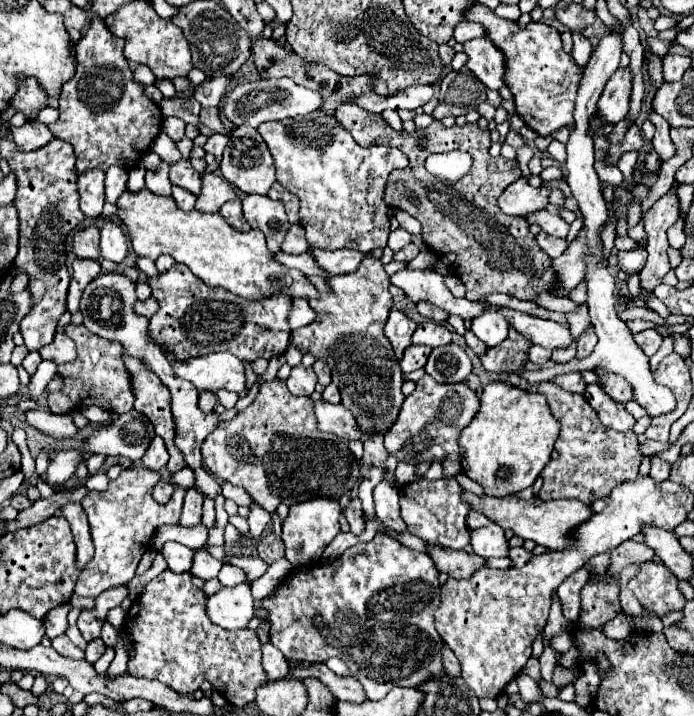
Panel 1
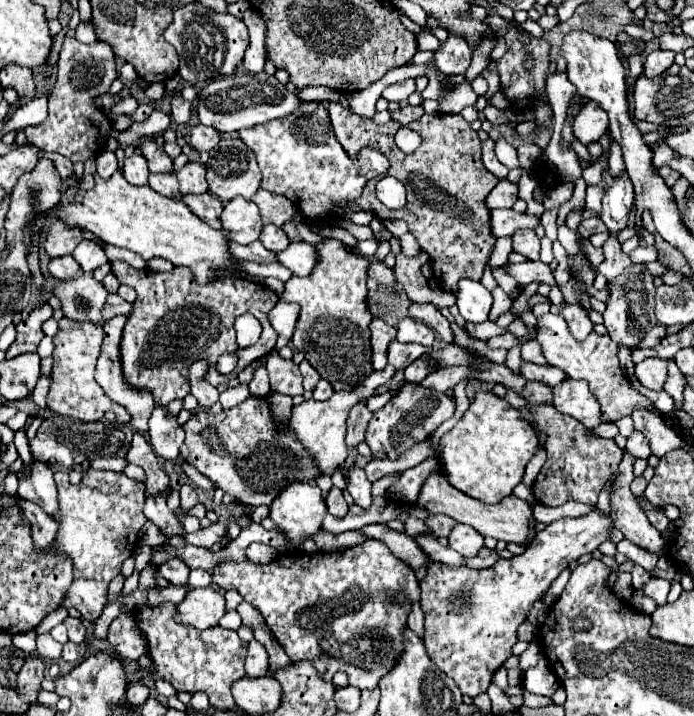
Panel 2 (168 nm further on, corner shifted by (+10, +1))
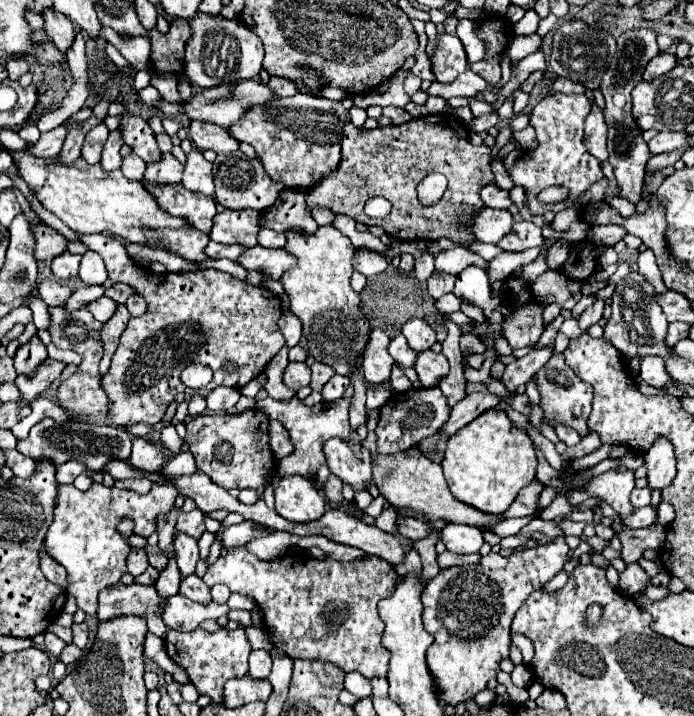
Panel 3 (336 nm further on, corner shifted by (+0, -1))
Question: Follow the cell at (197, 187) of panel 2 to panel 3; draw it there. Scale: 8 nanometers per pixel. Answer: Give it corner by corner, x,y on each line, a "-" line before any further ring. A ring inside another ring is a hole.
192,150
186,154
186,164
184,164
184,176
182,184
186,190
192,192
202,192
202,194
212,194
214,182
212,182
212,164
202,156
202,152

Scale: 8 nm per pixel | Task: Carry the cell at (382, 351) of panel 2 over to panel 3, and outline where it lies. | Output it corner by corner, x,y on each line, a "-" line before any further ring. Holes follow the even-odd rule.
374,328
370,332
368,344
364,348
364,358
362,358
362,372
364,372
364,380
368,384
380,384
390,378
394,360
386,350
388,342
390,342
390,338
384,330

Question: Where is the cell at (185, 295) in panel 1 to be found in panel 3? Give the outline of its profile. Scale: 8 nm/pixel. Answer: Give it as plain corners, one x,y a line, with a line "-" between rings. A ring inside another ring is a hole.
104,234
76,236
104,258
108,276
114,282
130,284
148,302
148,312
144,316
128,320
112,356
110,370
102,376
102,388
110,402
110,426
126,428
138,422
158,424
174,398
186,392
180,382
180,372
192,362
208,364
214,372
212,382
204,390
206,396
216,386
242,388
260,376
272,356
286,344
276,324
282,310
270,290
236,280
218,270
154,274
136,266
118,238
-
228,362
236,364
234,372
226,370
224,364

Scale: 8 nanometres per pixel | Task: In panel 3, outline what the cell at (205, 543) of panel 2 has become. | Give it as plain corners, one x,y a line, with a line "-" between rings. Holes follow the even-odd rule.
242,522
236,526
228,526
224,536
222,536
222,546
232,548
232,546
246,546
256,538
256,530
262,530
264,526
252,524
252,522

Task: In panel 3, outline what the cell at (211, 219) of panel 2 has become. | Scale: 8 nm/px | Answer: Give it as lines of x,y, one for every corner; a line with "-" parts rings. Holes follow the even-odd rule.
142,180
144,188
156,198
158,206
170,216
184,218
192,228
206,232
216,214
216,200
200,192
188,192
182,184
152,184

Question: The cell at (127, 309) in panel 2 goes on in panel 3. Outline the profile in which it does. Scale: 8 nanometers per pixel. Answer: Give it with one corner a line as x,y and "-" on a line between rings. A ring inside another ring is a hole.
102,296
102,298
94,300
94,302
90,302
86,308
92,312
92,316
98,322
108,322
108,318
112,318
112,314
116,312
116,302
106,298
106,296

